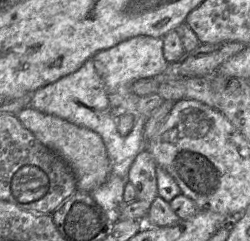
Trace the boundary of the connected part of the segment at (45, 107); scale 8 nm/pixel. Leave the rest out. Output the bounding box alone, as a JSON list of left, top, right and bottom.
[30,36,169,209]

